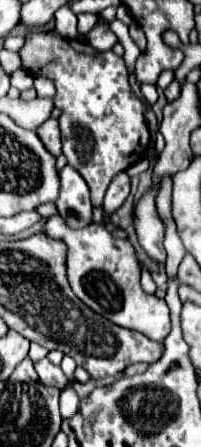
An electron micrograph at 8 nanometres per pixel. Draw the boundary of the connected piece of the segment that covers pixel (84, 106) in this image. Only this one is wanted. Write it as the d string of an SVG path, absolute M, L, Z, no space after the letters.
M52 30L30 32L18 54L24 70L54 82L56 94L52 102L54 108L62 110L62 118L58 118L62 154L68 166L76 168L86 180L92 192L92 206L102 206L112 178L142 160L150 144L150 130L144 118L148 106L130 88L124 58L112 50L92 50L84 40L60 38Z

